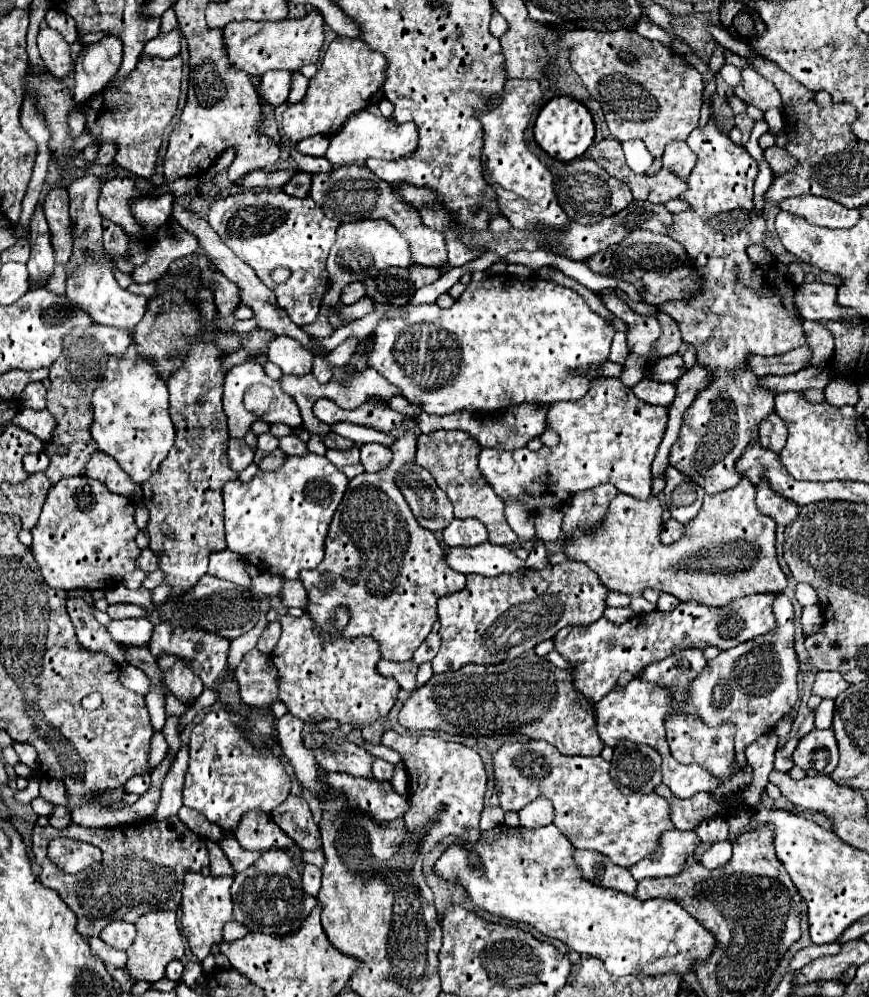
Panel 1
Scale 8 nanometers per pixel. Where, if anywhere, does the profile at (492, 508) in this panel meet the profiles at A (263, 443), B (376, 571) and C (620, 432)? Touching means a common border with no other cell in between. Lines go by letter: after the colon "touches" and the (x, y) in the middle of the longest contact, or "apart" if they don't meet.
A: apart
B: touches (416, 449)
C: touches (486, 479)

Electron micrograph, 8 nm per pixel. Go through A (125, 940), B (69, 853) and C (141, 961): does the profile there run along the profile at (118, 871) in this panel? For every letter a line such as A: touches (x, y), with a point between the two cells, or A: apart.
A: touches (116, 920)
B: touches (75, 839)
C: touches (154, 911)

